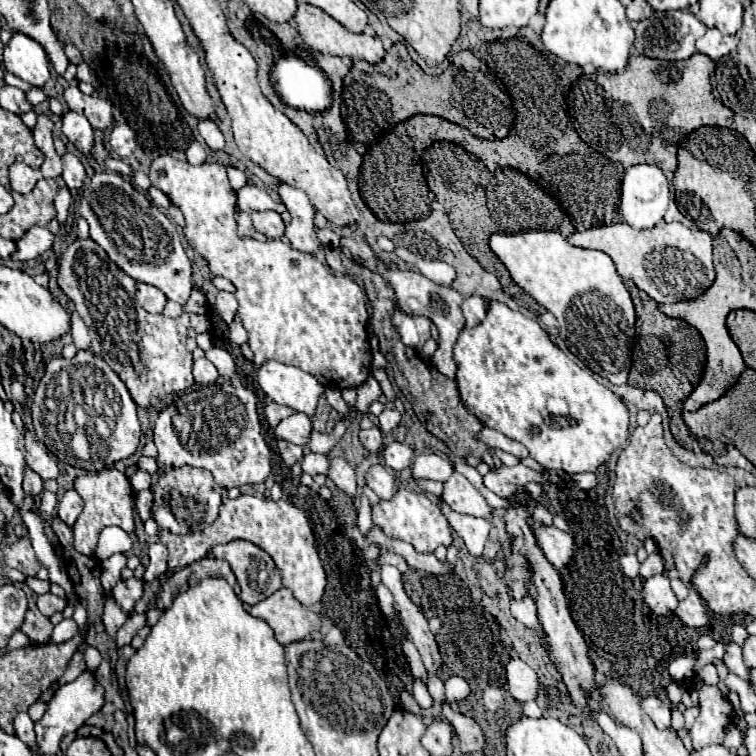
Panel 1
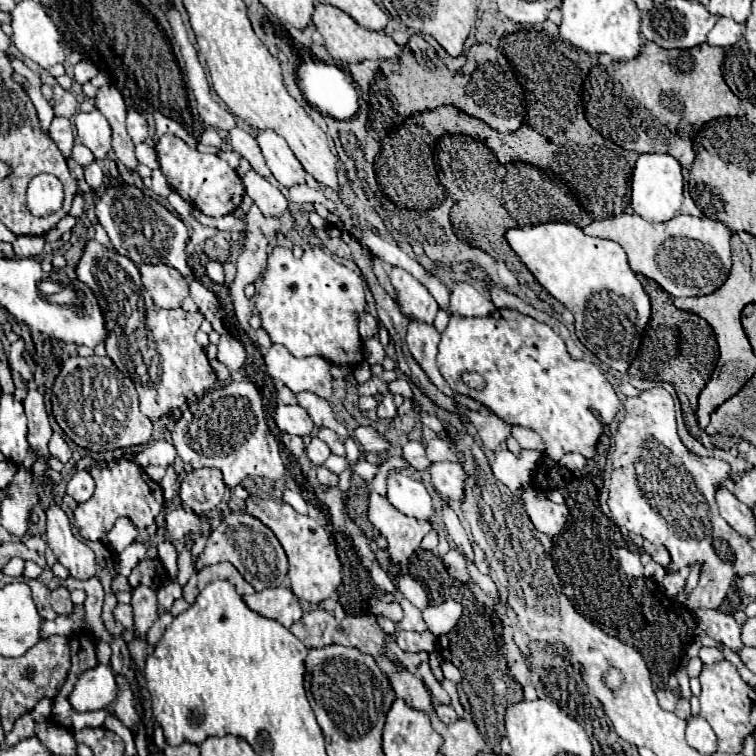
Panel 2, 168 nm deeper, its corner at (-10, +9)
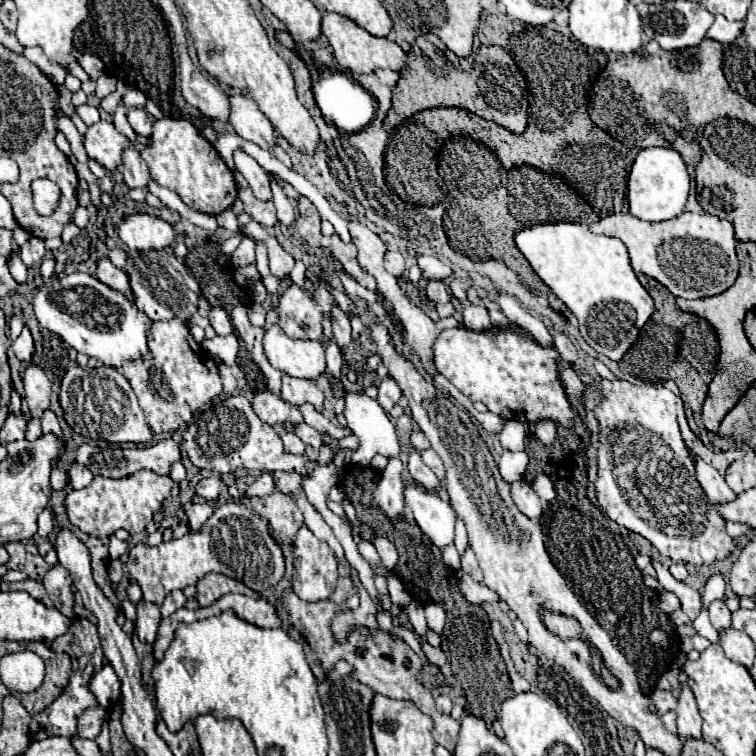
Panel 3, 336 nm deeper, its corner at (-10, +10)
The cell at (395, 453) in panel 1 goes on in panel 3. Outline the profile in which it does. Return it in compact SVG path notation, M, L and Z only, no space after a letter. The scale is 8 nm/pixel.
M417 450L411 452L407 468L409 468L409 474L411 474L411 476L413 476L413 478L415 478L415 480L425 488L425 492L435 494L437 488L441 486L441 480L433 474L433 470L431 470L429 466L423 464L423 460L421 460L421 456L419 456Z

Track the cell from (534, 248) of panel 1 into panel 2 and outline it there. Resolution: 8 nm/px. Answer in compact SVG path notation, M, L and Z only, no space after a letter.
M541 223L505 233L533 277L575 317L575 335L605 365L627 373L651 317L649 297L627 263L619 243L589 237L573 223Z

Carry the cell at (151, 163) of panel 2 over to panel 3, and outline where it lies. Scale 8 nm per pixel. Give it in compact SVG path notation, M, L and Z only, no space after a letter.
M101 120L93 126L89 126L89 130L85 134L85 150L87 150L89 158L99 162L109 172L113 172L121 164L123 150L136 148L141 151L144 147L144 144L135 144L129 138L125 138L123 134L119 134L115 130L115 126L107 120Z

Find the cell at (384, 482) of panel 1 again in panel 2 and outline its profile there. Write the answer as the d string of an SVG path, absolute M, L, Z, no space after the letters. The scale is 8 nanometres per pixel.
M391 471L387 477L387 499L397 511L409 517L429 521L433 515L431 495L423 487L423 483L411 479L401 471Z

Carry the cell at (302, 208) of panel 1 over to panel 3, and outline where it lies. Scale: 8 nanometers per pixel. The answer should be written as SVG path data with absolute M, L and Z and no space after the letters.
M227 88L227 96L229 96L229 108L231 108L229 124L233 126L233 130L241 138L251 140L265 150L271 150L277 144L275 142L277 132L273 130L267 116L259 110L257 102L247 98L241 90L235 90L235 88Z

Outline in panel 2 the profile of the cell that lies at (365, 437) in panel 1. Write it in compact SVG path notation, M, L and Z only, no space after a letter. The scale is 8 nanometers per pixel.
M389 393L389 395L385 395L381 399L381 403L377 407L377 417L379 419L385 419L385 421L391 421L391 419L397 417L397 407L393 403L393 393Z

